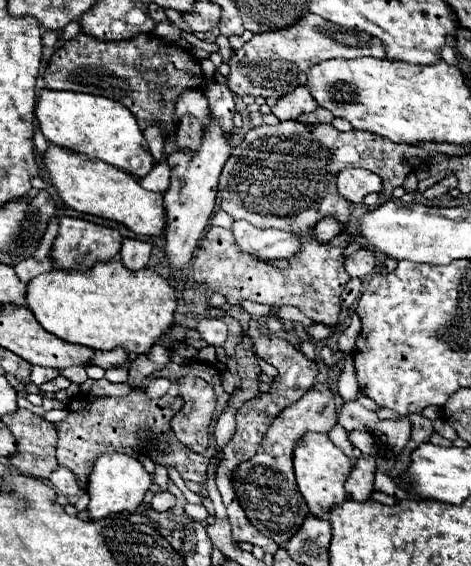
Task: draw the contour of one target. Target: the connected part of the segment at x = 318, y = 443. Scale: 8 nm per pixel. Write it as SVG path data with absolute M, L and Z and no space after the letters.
M309 432L309 434L301 436L297 440L297 446L293 448L293 468L295 468L295 478L297 478L299 492L307 500L311 514L315 514L319 518L327 518L329 510L335 504L339 504L347 498L347 492L345 492L343 484L345 484L347 476L351 474L353 466L351 466L349 458L329 440L327 434Z

